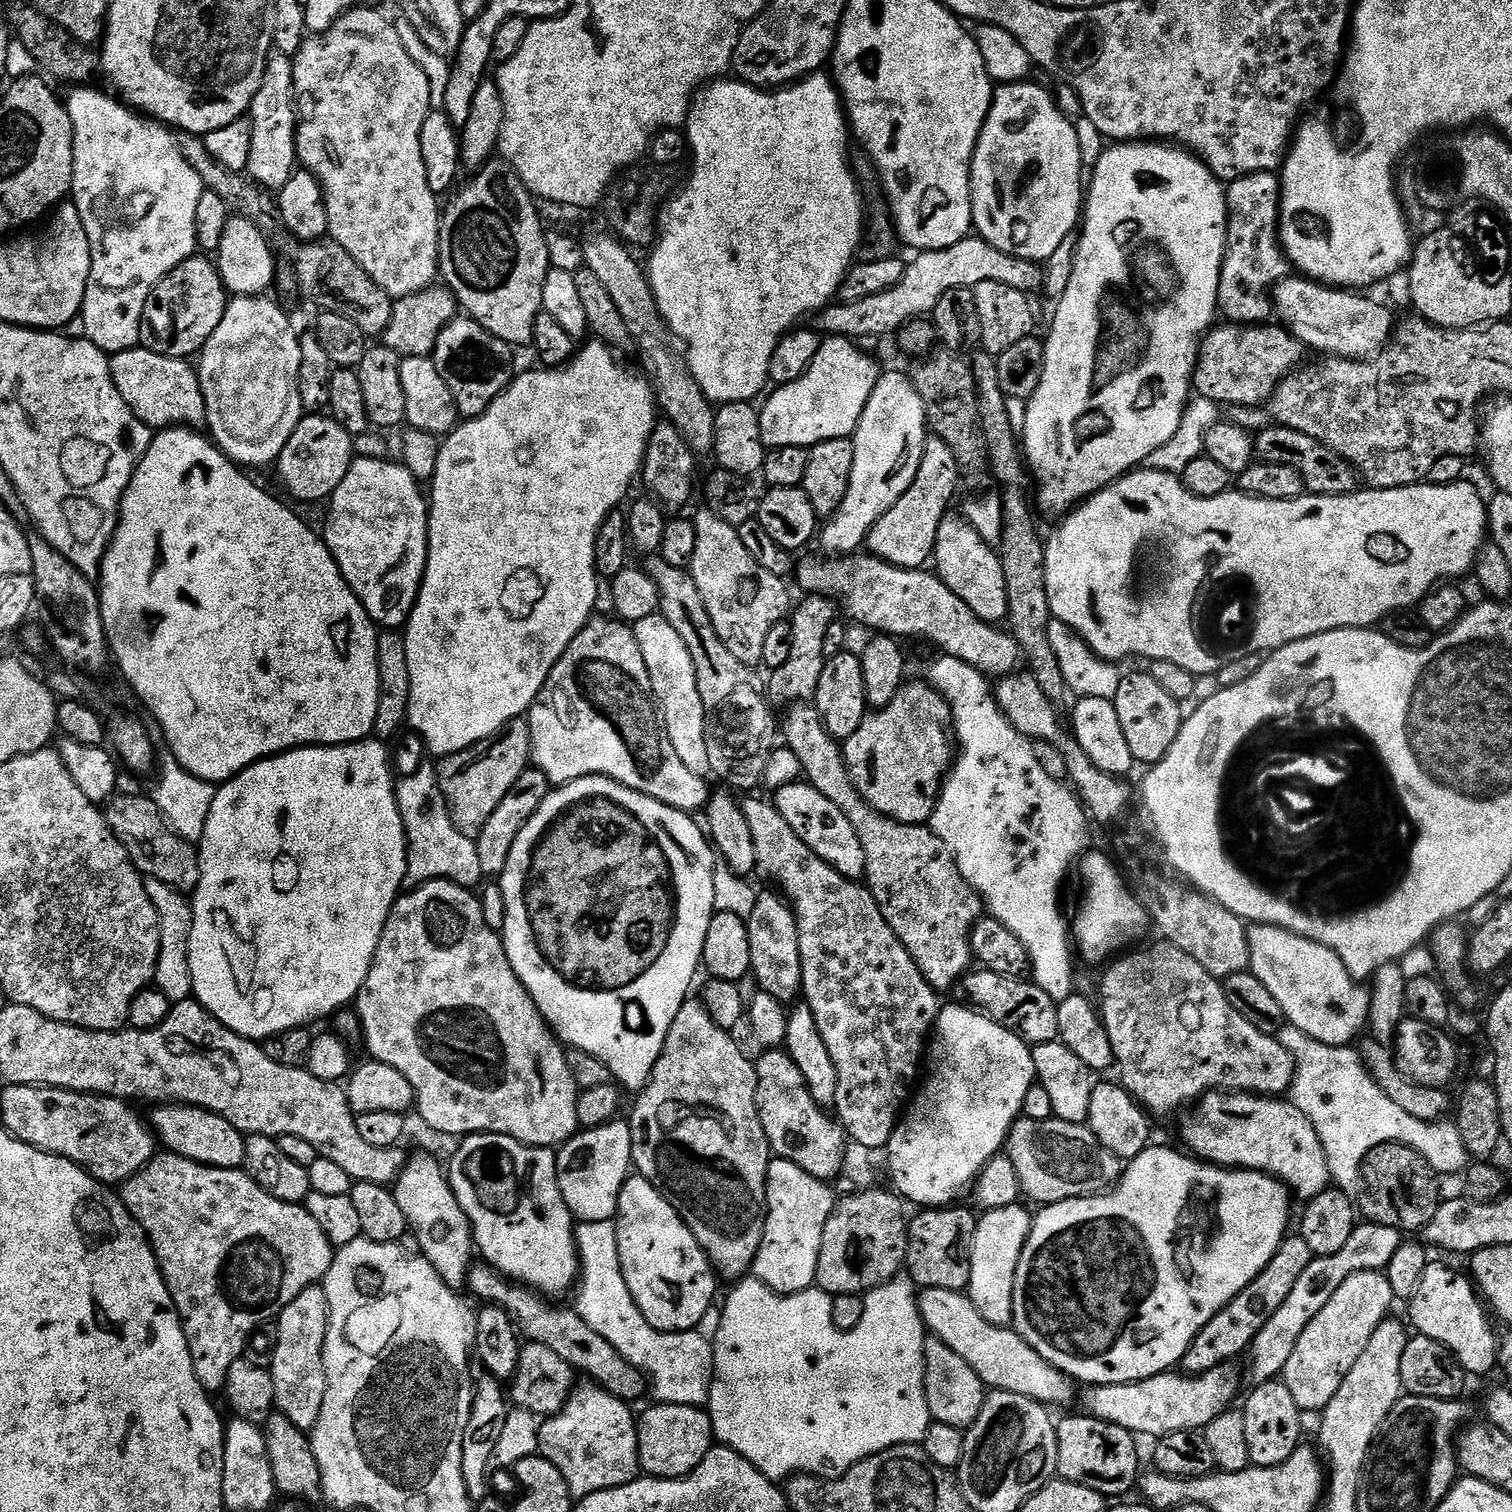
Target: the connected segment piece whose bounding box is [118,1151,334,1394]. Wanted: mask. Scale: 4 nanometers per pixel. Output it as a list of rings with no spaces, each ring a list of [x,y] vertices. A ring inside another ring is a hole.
[[[165,1151],[163,1154],[153,1156],[151,1162],[143,1170],[119,1185],[118,1195],[128,1213],[136,1219],[136,1223],[147,1234],[148,1241],[152,1244],[154,1254],[158,1258],[160,1272],[170,1290],[170,1298],[174,1302],[176,1313],[180,1316],[180,1324],[186,1334],[190,1358],[194,1362],[194,1374],[198,1378],[198,1382],[202,1382],[202,1386],[210,1394],[219,1393],[223,1389],[226,1374],[230,1374],[230,1366],[234,1366],[234,1362],[245,1355],[245,1349],[252,1333],[261,1325],[275,1321],[280,1312],[286,1306],[290,1306],[290,1302],[294,1302],[294,1298],[298,1298],[298,1294],[302,1294],[302,1290],[319,1285],[332,1265],[334,1245],[322,1230],[322,1226],[318,1226],[318,1222],[314,1222],[307,1207],[304,1204],[278,1202],[278,1198],[266,1194],[266,1190],[262,1190],[262,1186],[258,1186],[258,1182],[254,1182],[247,1171],[238,1168],[211,1168],[205,1164],[176,1156],[173,1152]]]

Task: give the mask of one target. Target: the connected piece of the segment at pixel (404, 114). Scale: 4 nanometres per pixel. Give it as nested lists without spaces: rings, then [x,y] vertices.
[[[357,6],[351,8],[342,18],[338,18],[338,22],[334,22],[334,26],[330,26],[330,30],[319,34],[312,34],[307,37],[302,46],[302,50],[298,50],[298,54],[292,57],[292,65],[294,66],[294,82],[296,83],[296,96],[298,97],[298,123],[296,125],[296,158],[297,161],[307,171],[313,172],[320,180],[321,186],[324,187],[324,201],[326,202],[326,214],[328,215],[328,236],[335,240],[338,246],[342,246],[342,250],[346,250],[346,254],[350,254],[350,258],[354,258],[354,262],[358,262],[362,266],[362,270],[366,270],[370,274],[370,278],[374,278],[374,282],[378,282],[378,286],[382,286],[382,290],[393,298],[401,296],[409,296],[415,292],[421,292],[423,288],[433,287],[434,281],[437,279],[440,271],[440,221],[442,219],[442,204],[439,204],[437,193],[430,190],[430,182],[426,182],[426,162],[422,162],[422,122],[426,122],[428,113],[433,111],[430,102],[430,78],[426,78],[426,74],[422,74],[422,66],[418,66],[418,62],[414,62],[414,58],[410,58],[410,54],[406,50],[406,46],[402,46],[402,38],[398,38],[398,30],[395,23],[390,19],[387,20],[380,12],[375,12],[372,8],[363,8]]]

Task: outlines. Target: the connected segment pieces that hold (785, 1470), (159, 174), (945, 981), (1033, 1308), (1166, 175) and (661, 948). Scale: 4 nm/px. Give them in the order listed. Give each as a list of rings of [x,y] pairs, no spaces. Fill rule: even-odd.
[[[744,1278],[735,1285],[736,1288],[728,1296],[724,1309],[720,1312],[720,1325],[716,1328],[716,1336],[712,1340],[714,1354],[714,1374],[712,1389],[708,1395],[706,1411],[712,1423],[713,1437],[721,1445],[730,1447],[746,1462],[750,1462],[766,1478],[777,1482],[803,1474],[819,1476],[825,1480],[834,1480],[846,1474],[859,1460],[868,1456],[877,1456],[882,1450],[893,1448],[899,1444],[920,1444],[924,1439],[929,1424],[933,1423],[932,1415],[928,1412],[926,1390],[924,1389],[924,1342],[926,1329],[924,1320],[920,1317],[918,1292],[911,1279],[897,1278],[887,1284],[873,1288],[864,1296],[864,1313],[862,1322],[849,1332],[839,1332],[832,1321],[832,1297],[826,1292],[813,1286],[804,1292],[792,1295],[780,1295],[772,1292],[762,1281],[755,1278]]]
[[[76,86],[69,91],[72,93],[66,96],[66,107],[74,130],[74,174],[72,175],[70,200],[71,203],[75,204],[78,214],[82,214],[82,226],[86,226],[86,238],[90,238],[92,269],[90,270],[90,278],[86,282],[86,294],[82,309],[83,335],[94,346],[101,348],[103,352],[115,354],[139,345],[142,310],[146,306],[146,298],[150,298],[154,286],[158,282],[162,282],[162,278],[166,278],[166,274],[170,274],[170,270],[174,270],[179,264],[189,260],[191,256],[197,255],[194,221],[198,210],[198,200],[206,189],[198,176],[198,172],[186,162],[177,137],[165,125],[137,114],[127,103],[121,102],[119,99],[116,99],[117,101],[111,100],[106,93],[95,92],[94,89],[95,87],[92,86]]]
[[[811,703],[793,704],[782,720],[782,740],[794,750],[802,762],[803,779],[830,798],[858,833],[858,842],[866,850],[866,886],[878,902],[890,930],[898,934],[902,946],[914,958],[922,978],[937,993],[955,989],[973,967],[972,928],[985,915],[984,901],[962,878],[956,855],[934,834],[931,827],[922,824],[903,824],[883,816],[864,800],[854,786],[848,768],[844,765],[844,750],[838,741],[824,731],[818,710]]]
[[[1150,1146],[1123,1169],[1118,1183],[1111,1190],[1095,1196],[1076,1196],[1072,1200],[1049,1204],[1035,1213],[1014,1278],[1012,1324],[1015,1331],[1034,1350],[1038,1350],[1038,1354],[1042,1354],[1046,1362],[1084,1386],[1138,1382],[1175,1369],[1183,1361],[1190,1342],[1194,1342],[1202,1326],[1206,1326],[1206,1322],[1210,1322],[1210,1318],[1214,1318],[1218,1310],[1225,1308],[1239,1292],[1250,1286],[1250,1282],[1254,1282],[1254,1278],[1258,1278],[1258,1274],[1262,1274],[1262,1270],[1266,1270],[1270,1258],[1274,1258],[1278,1246],[1289,1235],[1291,1199],[1293,1200],[1290,1189],[1264,1172],[1229,1170],[1218,1164],[1209,1164],[1191,1154],[1183,1156],[1172,1148]]]
[[[1116,142],[1108,147],[1112,148],[1106,149],[1105,152],[1097,158],[1096,169],[1093,170],[1092,176],[1090,172],[1090,179],[1086,184],[1086,199],[1082,209],[1082,227],[1079,229],[1078,239],[1076,241],[1074,274],[1070,274],[1070,286],[1066,286],[1066,294],[1062,294],[1062,298],[1055,305],[1056,317],[1052,320],[1052,333],[1049,334],[1048,338],[1046,337],[1046,343],[1044,345],[1045,362],[1044,369],[1042,370],[1041,384],[1038,386],[1037,392],[1027,401],[1026,422],[1022,429],[1022,451],[1026,457],[1027,467],[1030,469],[1031,479],[1035,484],[1035,495],[1036,492],[1040,495],[1040,504],[1038,500],[1039,511],[1041,513],[1043,513],[1042,511],[1049,512],[1050,515],[1056,516],[1055,518],[1063,517],[1065,514],[1071,512],[1077,504],[1087,500],[1088,497],[1094,493],[1100,492],[1106,485],[1114,483],[1120,476],[1125,476],[1128,472],[1141,467],[1141,465],[1148,461],[1150,454],[1154,454],[1154,450],[1158,450],[1158,446],[1170,442],[1170,438],[1178,430],[1178,422],[1182,422],[1184,405],[1188,403],[1190,393],[1194,388],[1196,359],[1200,357],[1200,345],[1204,337],[1208,335],[1210,329],[1213,327],[1214,321],[1212,321],[1212,319],[1218,316],[1218,282],[1220,281],[1220,271],[1222,270],[1222,262],[1224,261],[1224,251],[1228,245],[1228,198],[1225,185],[1201,162],[1199,156],[1179,146],[1173,146],[1168,142]]]
[[[587,776],[553,787],[546,802],[538,806],[526,826],[522,826],[518,838],[514,838],[514,850],[510,850],[506,870],[498,878],[500,889],[506,898],[506,922],[502,929],[502,939],[506,954],[510,958],[510,966],[514,966],[514,974],[518,974],[522,986],[526,986],[530,998],[534,998],[546,1023],[569,1049],[580,1049],[586,1054],[603,1058],[616,1056],[615,1071],[620,1071],[621,1078],[628,1080],[629,1086],[636,1088],[635,1090],[643,1089],[646,1081],[651,1078],[654,1066],[664,1049],[666,1034],[670,1034],[670,1026],[674,1026],[678,1010],[689,999],[691,992],[688,991],[692,988],[696,971],[701,971],[703,942],[706,940],[712,915],[716,912],[716,856],[709,837],[698,830],[689,813],[679,812],[677,808],[666,806],[638,790],[630,790],[630,786],[622,786],[609,776]]]

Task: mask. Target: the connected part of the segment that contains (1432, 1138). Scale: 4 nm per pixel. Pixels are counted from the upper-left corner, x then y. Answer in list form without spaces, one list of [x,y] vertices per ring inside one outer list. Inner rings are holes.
[[[1291,1026],[1281,1028],[1278,1039],[1296,1063],[1296,1077],[1290,1089],[1292,1104],[1298,1106],[1298,1110],[1310,1118],[1314,1130],[1318,1130],[1330,1166],[1331,1183],[1345,1195],[1351,1198],[1357,1195],[1366,1154],[1383,1144],[1405,1144],[1413,1148],[1441,1177],[1452,1176],[1455,1172],[1460,1174],[1467,1169],[1470,1157],[1455,1123],[1448,1118],[1435,1123],[1419,1121],[1406,1114],[1383,1093],[1355,1047],[1330,1046]]]

